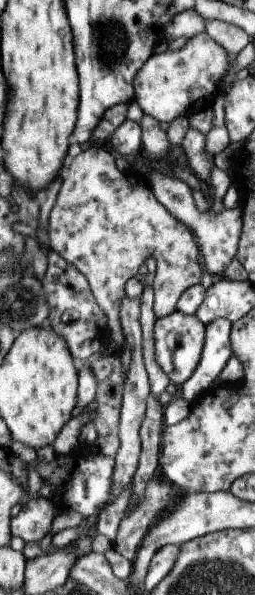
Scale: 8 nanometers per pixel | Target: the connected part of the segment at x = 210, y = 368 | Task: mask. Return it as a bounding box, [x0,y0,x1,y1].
[181,318,232,403]

